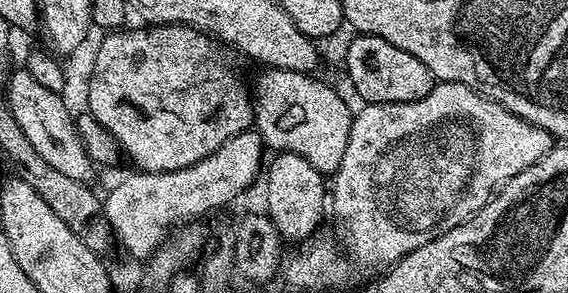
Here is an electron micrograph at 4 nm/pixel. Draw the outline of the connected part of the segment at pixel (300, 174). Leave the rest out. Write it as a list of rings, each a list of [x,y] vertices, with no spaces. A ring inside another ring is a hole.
[[[280,151],[274,158],[275,160],[272,163],[270,160],[269,166],[265,171],[265,179],[267,175],[266,214],[270,215],[271,220],[274,221],[279,234],[283,236],[284,240],[307,239],[318,229],[319,222],[323,219],[323,207],[325,211],[325,200],[329,195],[328,184],[325,182],[324,175],[317,169],[313,169],[313,165],[309,165],[309,161],[305,161],[305,157],[297,157],[297,153]]]

